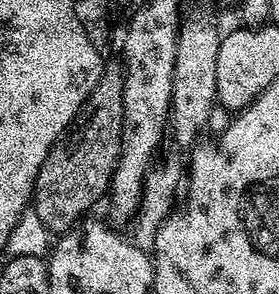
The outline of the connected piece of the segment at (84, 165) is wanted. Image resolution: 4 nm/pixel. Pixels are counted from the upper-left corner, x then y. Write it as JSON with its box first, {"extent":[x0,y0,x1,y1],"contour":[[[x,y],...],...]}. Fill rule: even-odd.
{"extent":[32,60,126,236],"contour":[[[118,60],[107,61],[104,72],[92,88],[88,100],[80,108],[80,112],[74,117],[74,123],[69,130],[59,138],[44,164],[40,164],[40,172],[34,181],[34,193],[32,195],[32,208],[49,230],[51,235],[62,236],[67,230],[73,230],[83,221],[84,216],[98,202],[98,197],[105,195],[114,178],[114,170],[118,167],[118,160],[122,156],[122,117],[124,116],[124,80],[126,72],[123,63]]]}

